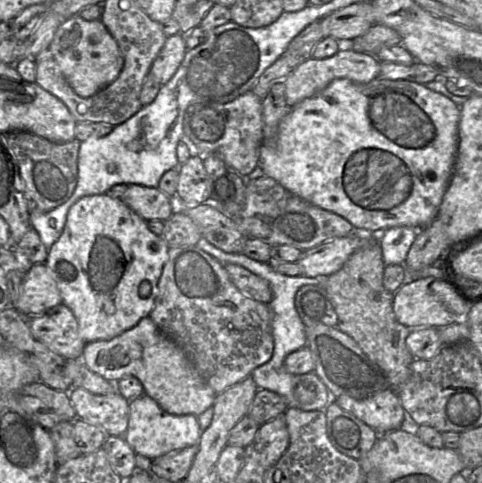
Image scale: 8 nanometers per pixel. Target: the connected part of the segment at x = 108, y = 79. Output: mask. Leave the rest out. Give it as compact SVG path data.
M74 15L58 27L52 42L54 60L67 82L80 97L88 98L112 83L123 69L118 43L101 20L87 21Z

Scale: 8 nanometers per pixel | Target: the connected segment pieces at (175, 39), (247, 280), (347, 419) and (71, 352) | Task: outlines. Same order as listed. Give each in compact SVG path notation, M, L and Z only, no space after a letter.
M181 32L167 37L164 46L150 68L151 75L162 85L168 83L174 76L185 57L188 50L185 35Z
M223 264L233 284L254 300L268 304L272 299L269 283L237 264Z
M330 401L324 411L331 444L344 455L362 460L378 440L379 434L334 401Z
M62 303L27 318L34 338L51 351L65 359L82 359L86 342L79 335L76 317L66 305Z

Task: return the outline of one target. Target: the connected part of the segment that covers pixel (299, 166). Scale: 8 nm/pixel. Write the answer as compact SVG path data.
M381 77L368 82L356 83L346 78L333 80L326 88L299 102L280 122L275 146L262 143L259 166L265 176L271 177L300 198L325 210L341 215L361 233L380 234L395 226L423 228L435 218L443 195L451 179L458 149L460 107L446 96L430 90L426 85L408 80L390 80Z

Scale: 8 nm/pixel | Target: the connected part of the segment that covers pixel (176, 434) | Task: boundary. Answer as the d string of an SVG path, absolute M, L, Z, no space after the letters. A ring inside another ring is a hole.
M145 393L130 400L128 427L123 437L136 454L154 460L186 447L198 445L201 433L198 417L195 415L169 414Z

